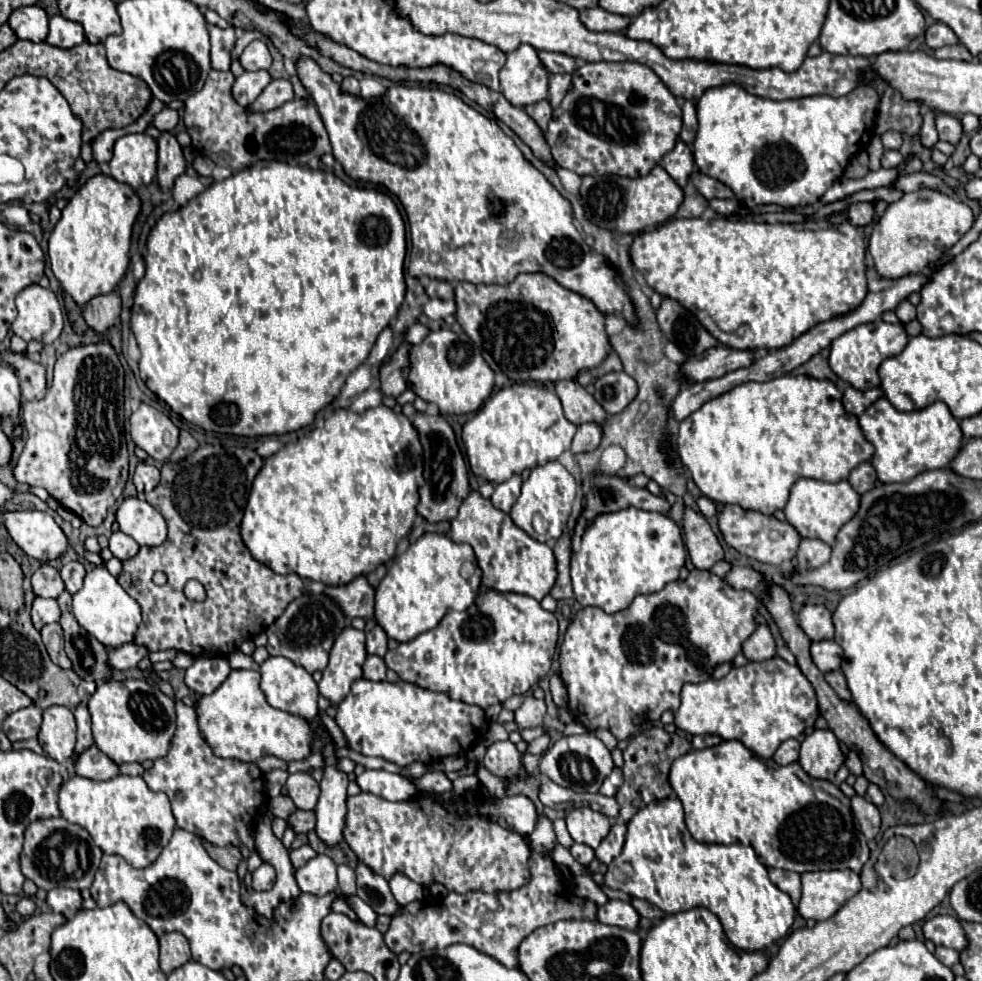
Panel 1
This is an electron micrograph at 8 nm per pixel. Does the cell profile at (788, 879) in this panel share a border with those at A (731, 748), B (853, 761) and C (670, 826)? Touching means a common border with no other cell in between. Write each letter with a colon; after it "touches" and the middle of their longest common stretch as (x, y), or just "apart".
A: touches (785, 869)
B: apart
C: touches (779, 888)

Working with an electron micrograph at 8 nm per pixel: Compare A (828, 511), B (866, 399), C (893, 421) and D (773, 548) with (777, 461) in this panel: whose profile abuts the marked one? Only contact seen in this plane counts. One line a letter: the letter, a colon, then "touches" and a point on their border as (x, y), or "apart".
A: touches (813, 479)
B: touches (843, 404)
C: touches (865, 438)
D: touches (748, 509)

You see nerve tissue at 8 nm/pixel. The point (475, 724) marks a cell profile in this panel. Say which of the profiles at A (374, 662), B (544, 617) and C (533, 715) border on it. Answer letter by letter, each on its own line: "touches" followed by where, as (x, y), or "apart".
A: touches (372, 679)
B: touches (443, 693)
C: apart

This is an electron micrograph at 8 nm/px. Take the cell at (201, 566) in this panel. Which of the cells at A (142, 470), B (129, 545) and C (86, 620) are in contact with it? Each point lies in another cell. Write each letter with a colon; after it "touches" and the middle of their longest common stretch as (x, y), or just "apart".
A: touches (160, 476)
B: touches (133, 556)
C: touches (135, 601)

